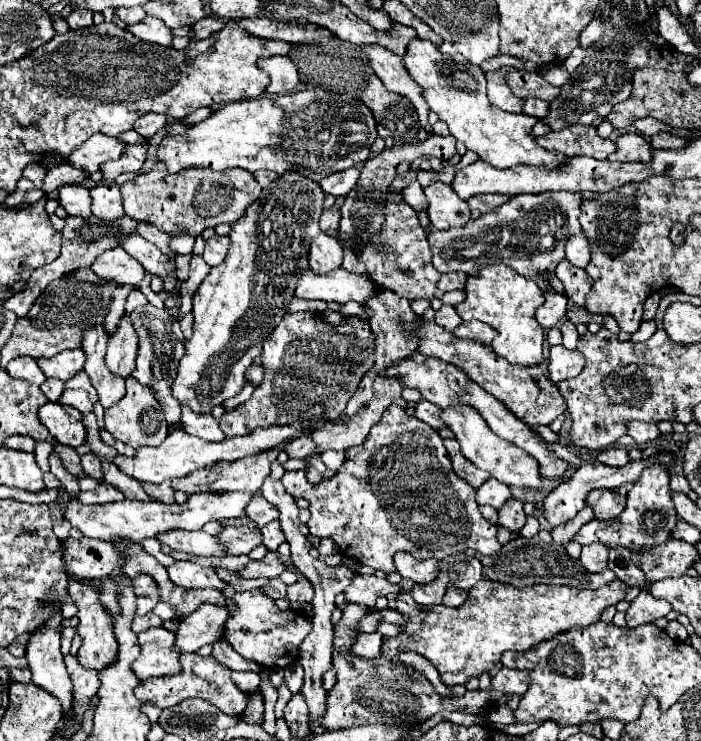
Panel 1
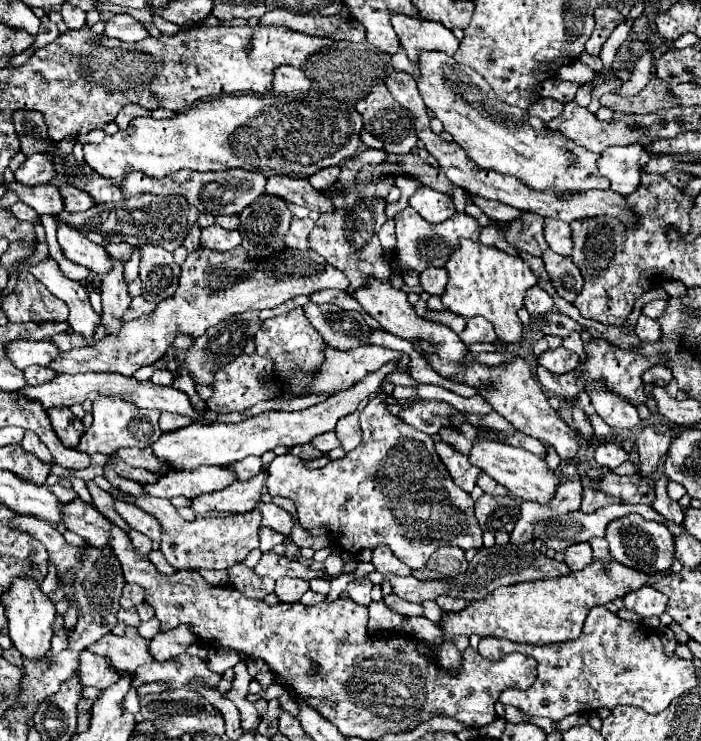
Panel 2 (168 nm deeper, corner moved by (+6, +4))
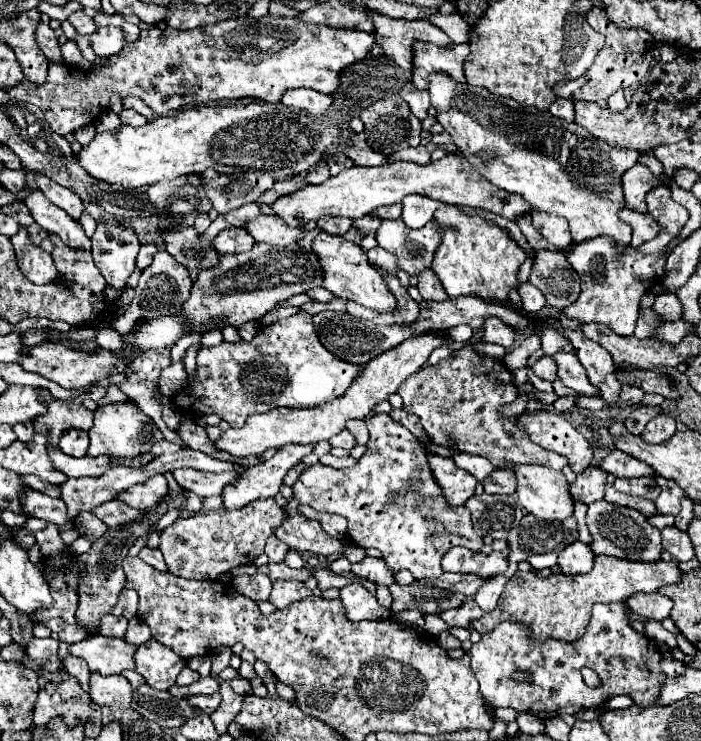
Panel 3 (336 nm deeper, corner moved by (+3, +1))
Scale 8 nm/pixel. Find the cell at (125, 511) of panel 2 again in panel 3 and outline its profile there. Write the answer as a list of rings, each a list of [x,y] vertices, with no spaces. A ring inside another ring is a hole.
[[[109,500],[107,504],[93,508],[93,514],[107,526],[115,526],[115,524],[123,524],[123,522],[133,522],[135,516],[139,516],[141,512],[129,508],[127,504],[121,504],[119,500]]]

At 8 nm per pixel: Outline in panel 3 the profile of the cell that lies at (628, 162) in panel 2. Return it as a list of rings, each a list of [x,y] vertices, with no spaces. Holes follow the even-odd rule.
[[[635,164],[623,174],[623,192],[625,192],[625,202],[629,210],[635,212],[647,212],[645,196],[651,188],[657,188],[661,180],[657,180],[651,170],[643,164]]]

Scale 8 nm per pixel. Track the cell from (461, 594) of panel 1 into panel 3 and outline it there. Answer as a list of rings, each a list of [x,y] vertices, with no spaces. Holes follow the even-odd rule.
[[[471,600],[471,602],[465,602],[465,604],[459,606],[459,608],[441,612],[441,618],[443,618],[449,626],[459,626],[459,628],[469,628],[471,622],[477,620],[479,616],[483,616],[483,610],[481,610],[473,600]]]

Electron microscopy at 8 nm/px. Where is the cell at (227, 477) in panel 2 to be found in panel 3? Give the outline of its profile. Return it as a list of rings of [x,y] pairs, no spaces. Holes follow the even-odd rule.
[[[163,474],[159,476],[151,476],[147,482],[139,484],[139,486],[131,486],[131,490],[127,488],[127,492],[119,492],[119,496],[115,496],[115,500],[125,502],[131,508],[137,510],[147,510],[151,508],[151,504],[155,506],[159,500],[163,500],[163,496],[167,496],[169,486]]]

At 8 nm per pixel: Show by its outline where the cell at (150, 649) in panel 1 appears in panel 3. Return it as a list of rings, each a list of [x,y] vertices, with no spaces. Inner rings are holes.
[[[89,636],[79,644],[69,646],[69,654],[87,662],[91,672],[99,672],[101,676],[121,674],[123,670],[133,670],[133,652],[137,648],[127,644],[123,638],[113,636]]]

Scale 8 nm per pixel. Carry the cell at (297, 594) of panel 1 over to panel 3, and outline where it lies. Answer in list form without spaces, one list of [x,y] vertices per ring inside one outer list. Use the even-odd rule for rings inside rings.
[[[273,580],[273,588],[269,594],[269,602],[273,602],[277,608],[287,608],[289,604],[303,600],[311,596],[311,590],[303,586],[303,582],[291,582],[291,580]]]

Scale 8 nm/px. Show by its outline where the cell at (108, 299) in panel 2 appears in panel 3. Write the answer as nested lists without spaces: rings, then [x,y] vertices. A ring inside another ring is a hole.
[[[101,216],[91,236],[93,262],[113,288],[125,288],[127,278],[135,270],[139,238],[133,228],[123,226],[113,216]]]

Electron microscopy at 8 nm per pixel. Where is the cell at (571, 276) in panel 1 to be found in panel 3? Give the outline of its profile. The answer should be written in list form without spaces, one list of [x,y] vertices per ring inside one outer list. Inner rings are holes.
[[[551,250],[535,252],[529,282],[537,286],[543,292],[547,304],[557,310],[563,310],[573,304],[581,290],[579,276],[567,262],[567,256],[563,252]]]

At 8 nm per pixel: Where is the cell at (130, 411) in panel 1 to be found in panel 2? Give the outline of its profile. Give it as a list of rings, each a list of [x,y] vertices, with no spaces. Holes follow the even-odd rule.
[[[98,397],[94,401],[94,423],[92,427],[82,435],[80,445],[76,447],[80,453],[116,453],[120,447],[150,447],[154,441],[158,441],[158,437],[162,435],[160,427],[158,427],[158,417],[160,411],[154,409],[140,409],[136,405],[132,405],[132,401],[126,401],[124,397]]]

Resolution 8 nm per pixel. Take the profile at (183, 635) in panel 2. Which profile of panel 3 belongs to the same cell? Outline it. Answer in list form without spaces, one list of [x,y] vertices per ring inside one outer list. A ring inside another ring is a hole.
[[[153,638],[135,650],[135,672],[139,672],[151,688],[169,690],[183,666],[185,660],[181,656]]]

